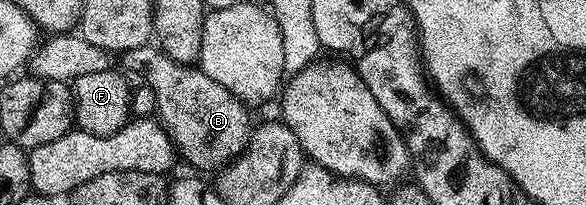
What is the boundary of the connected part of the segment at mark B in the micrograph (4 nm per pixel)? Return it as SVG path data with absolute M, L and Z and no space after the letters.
M155 45L124 51L121 59L124 68L143 67L148 85L155 90L157 118L175 144L182 162L184 159L203 171L214 172L246 147L253 130L253 122L247 116L248 108L198 66L173 61Z

